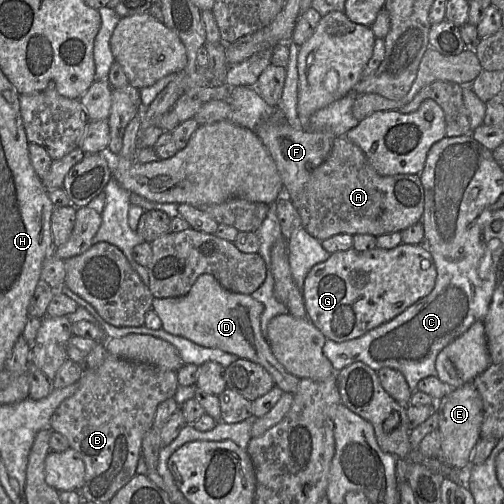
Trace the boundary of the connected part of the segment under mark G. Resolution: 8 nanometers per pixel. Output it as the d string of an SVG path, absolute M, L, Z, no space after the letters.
M424 243L393 249L348 249L331 254L308 273L302 295L307 317L327 340L345 342L389 322L435 287L437 269Z

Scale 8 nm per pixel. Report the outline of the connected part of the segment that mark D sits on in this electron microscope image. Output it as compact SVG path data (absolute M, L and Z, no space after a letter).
M202 274L184 296L154 297L152 309L160 317L161 328L166 332L187 338L200 346L220 349L241 359L253 361L271 374L274 384L283 392L296 392L300 379L287 372L273 355L261 328L264 305L251 295L229 291L213 275Z

